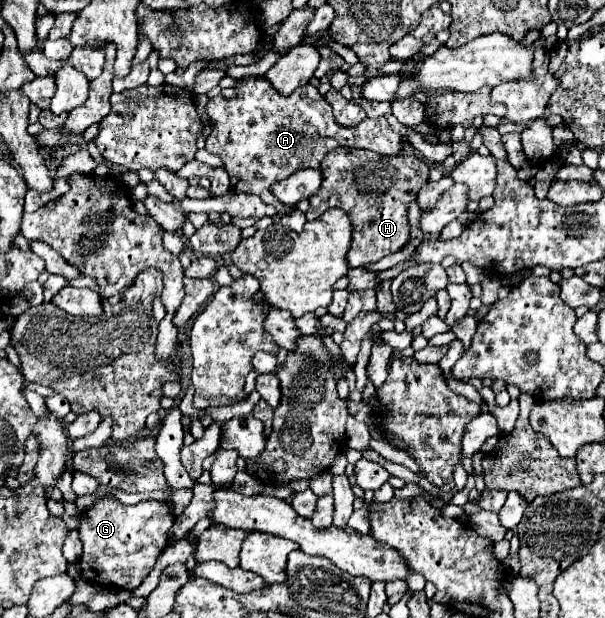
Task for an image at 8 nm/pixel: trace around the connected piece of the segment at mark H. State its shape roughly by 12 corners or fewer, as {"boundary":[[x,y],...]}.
{"boundary":[[336,147],[308,219],[340,207],[350,267],[400,251],[430,167]]}

